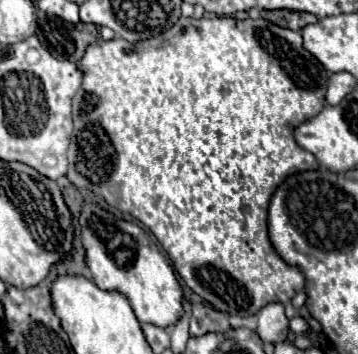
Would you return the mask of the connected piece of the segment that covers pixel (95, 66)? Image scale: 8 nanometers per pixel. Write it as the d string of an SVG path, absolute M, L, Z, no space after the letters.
M180 18L170 30L162 32L160 36L154 36L150 40L142 42L128 42L124 38L112 38L108 42L96 42L90 44L78 62L78 68L82 72L82 86L76 92L72 100L72 116L74 116L74 132L70 138L68 148L68 172L66 178L78 186L86 188L98 196L102 196L112 208L118 208L120 212L130 214L138 222L142 222L162 244L170 260L174 262L176 272L180 274L184 284L194 290L202 300L210 302L218 312L232 314L232 316L252 316L260 308L264 308L270 302L282 302L286 304L292 300L298 292L304 290L304 276L298 268L288 266L272 248L268 240L268 202L272 198L272 192L276 186L290 174L310 170L312 164L318 168L316 158L300 148L294 138L292 130L302 124L304 120L316 116L324 106L324 94L326 94L326 70L322 64L302 46L302 34L280 28L276 24L270 24L264 18L258 20L236 20L236 18Z

